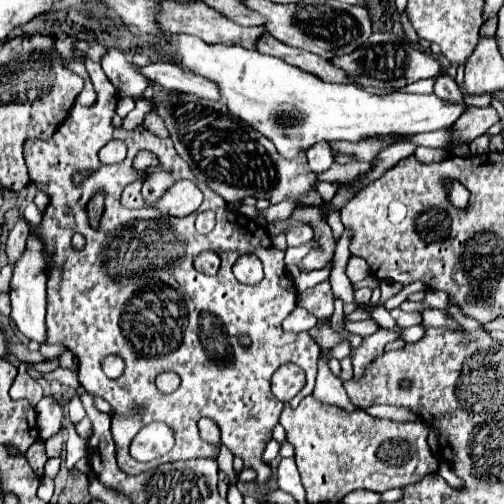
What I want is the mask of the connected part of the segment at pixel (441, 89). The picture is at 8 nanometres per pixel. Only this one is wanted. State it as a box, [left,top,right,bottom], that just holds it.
[434,76,464,102]

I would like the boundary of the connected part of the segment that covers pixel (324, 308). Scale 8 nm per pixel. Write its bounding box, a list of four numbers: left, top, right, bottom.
[298,280,334,318]

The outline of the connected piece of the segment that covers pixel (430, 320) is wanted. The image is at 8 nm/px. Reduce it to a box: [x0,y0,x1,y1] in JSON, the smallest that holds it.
[422,309,460,330]

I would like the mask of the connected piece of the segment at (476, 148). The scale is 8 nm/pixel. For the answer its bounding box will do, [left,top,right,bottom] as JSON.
[469,134,491,156]

